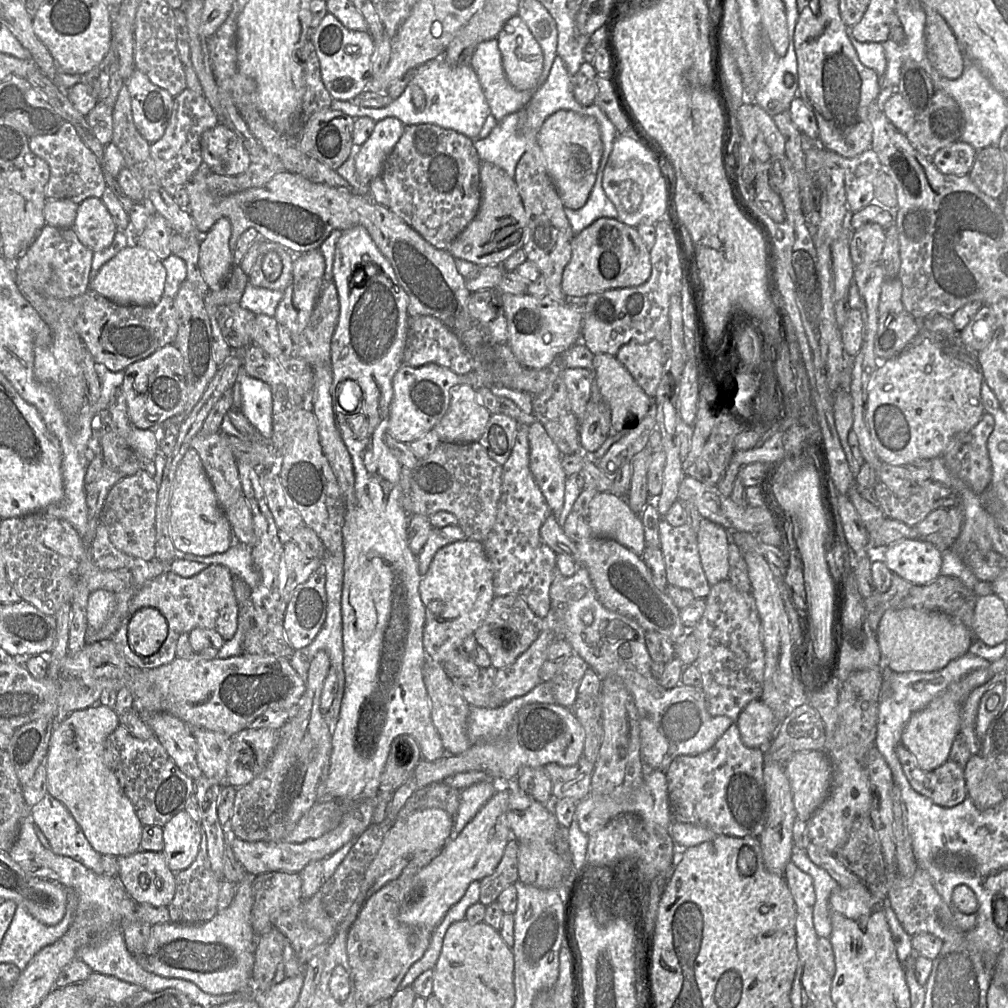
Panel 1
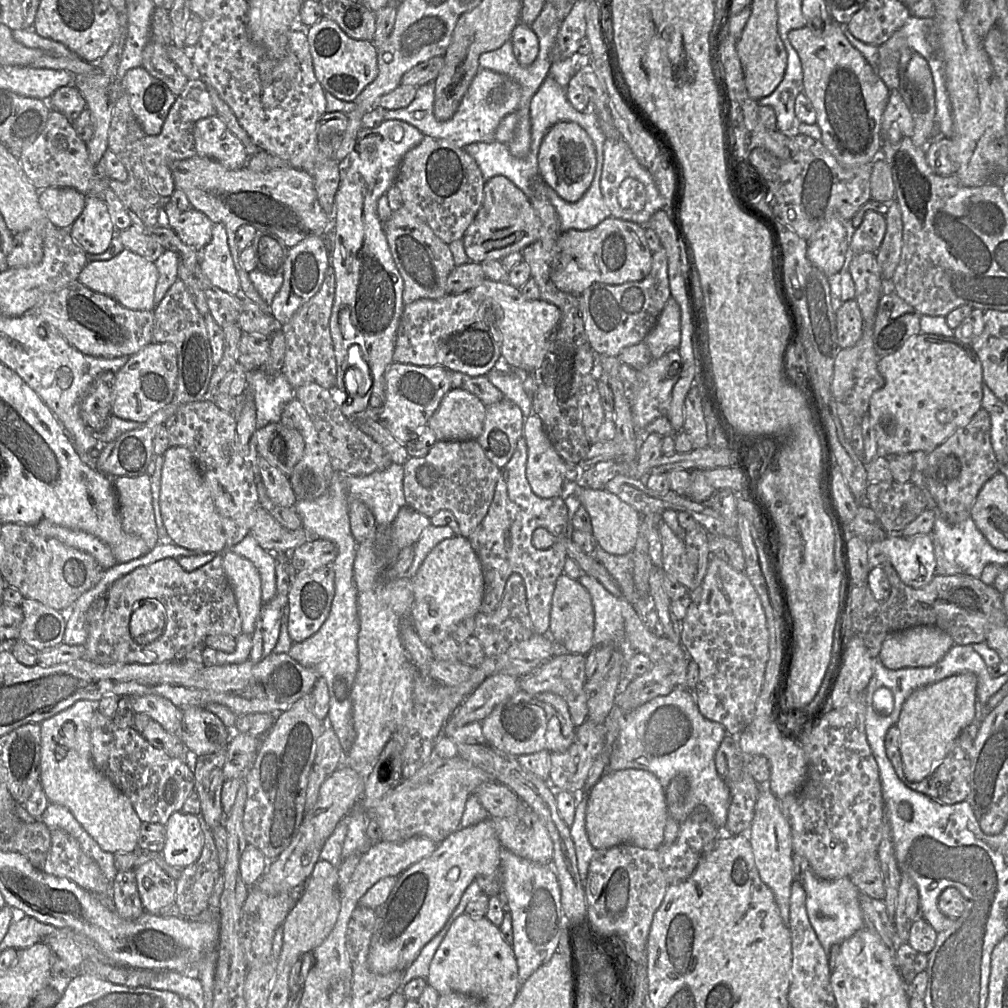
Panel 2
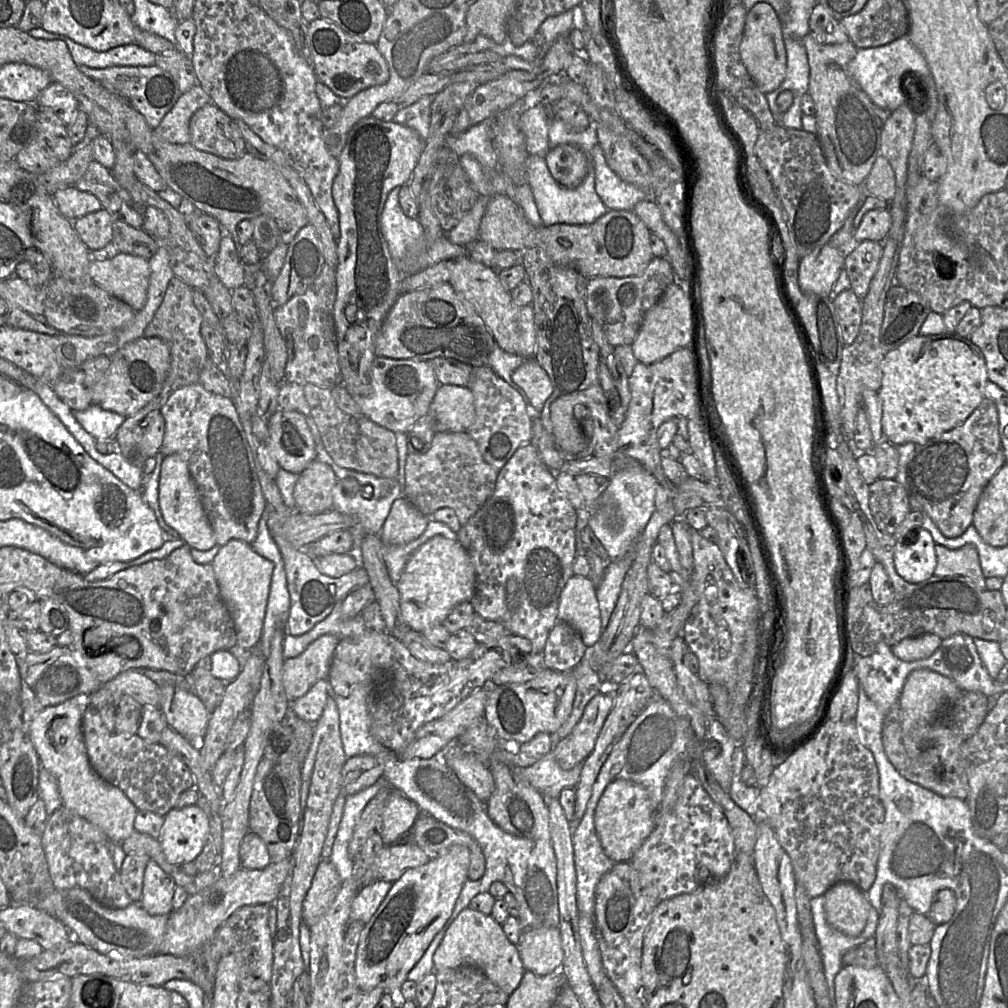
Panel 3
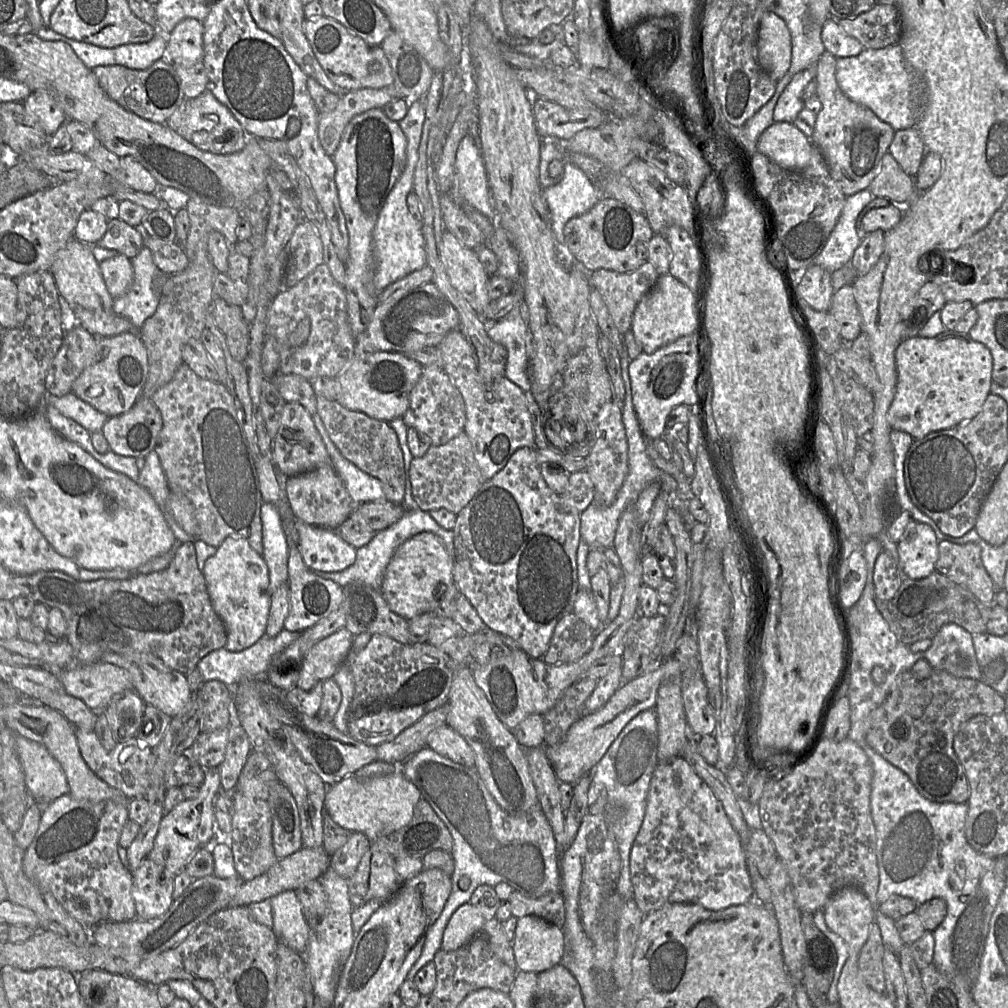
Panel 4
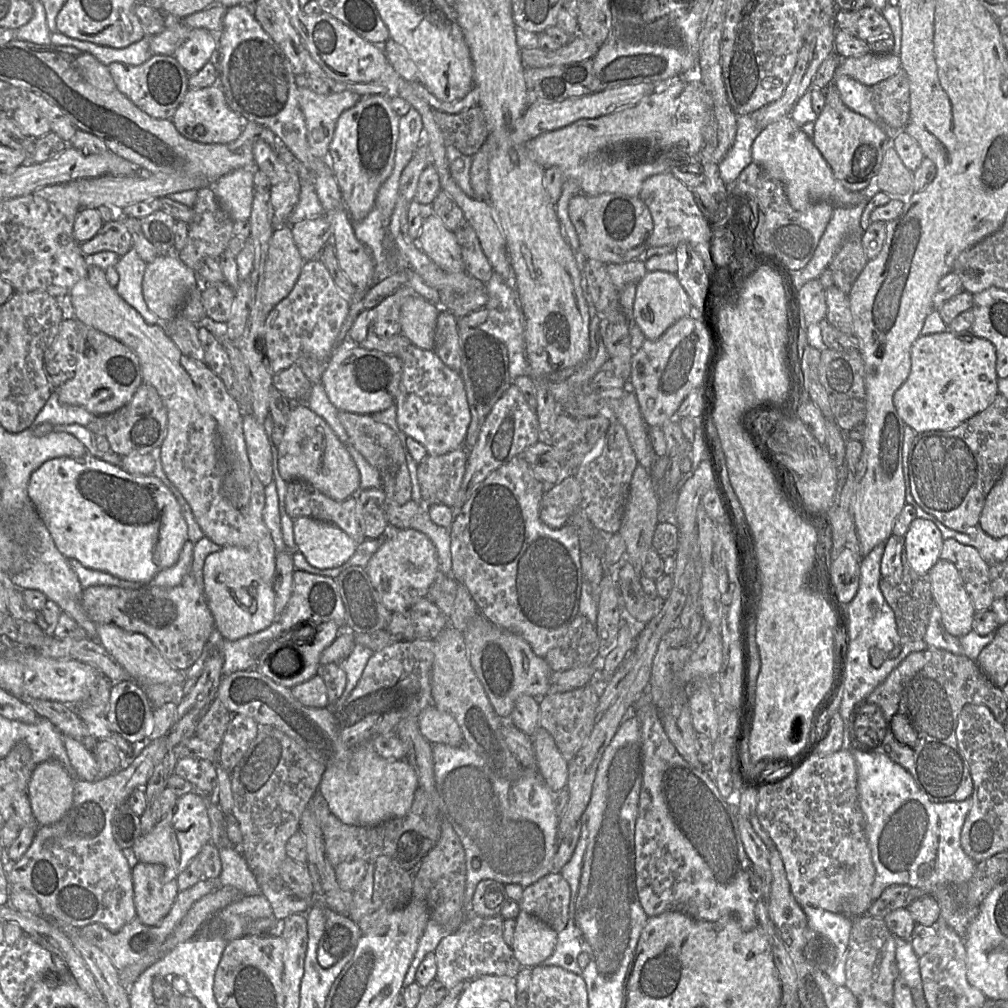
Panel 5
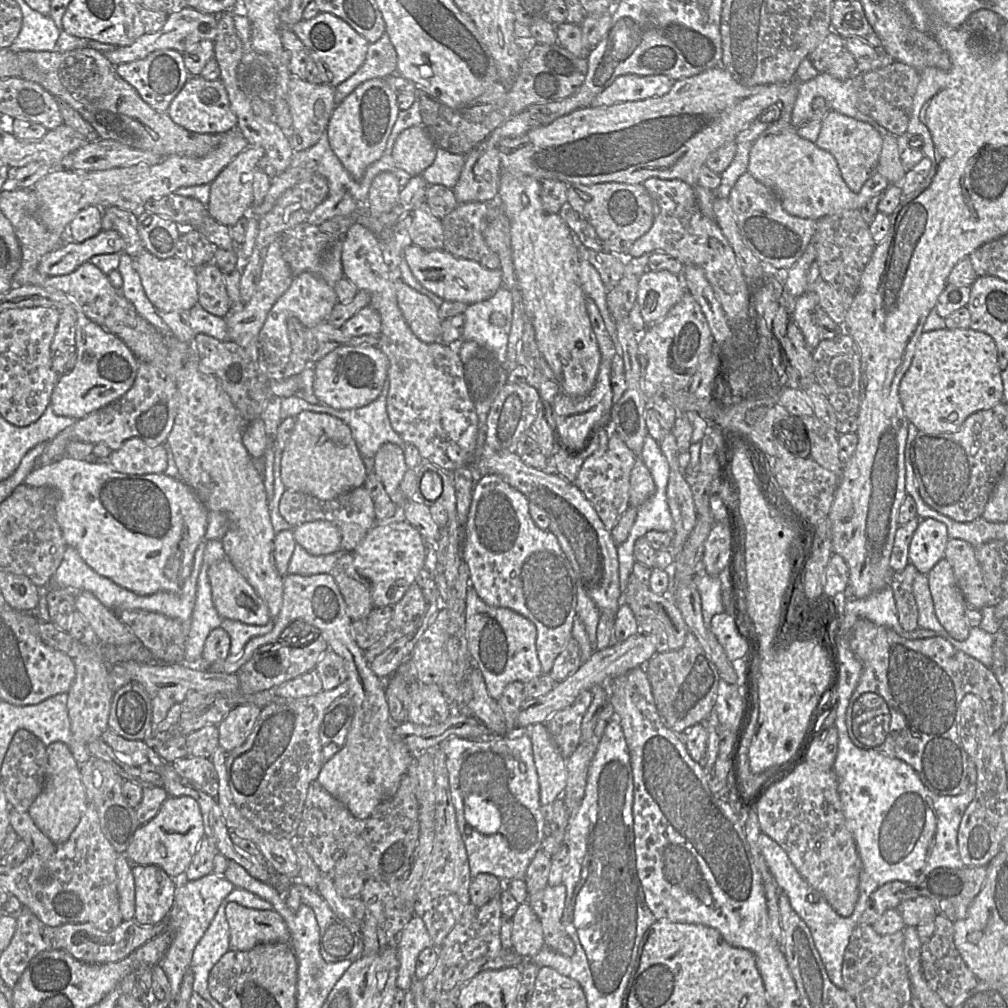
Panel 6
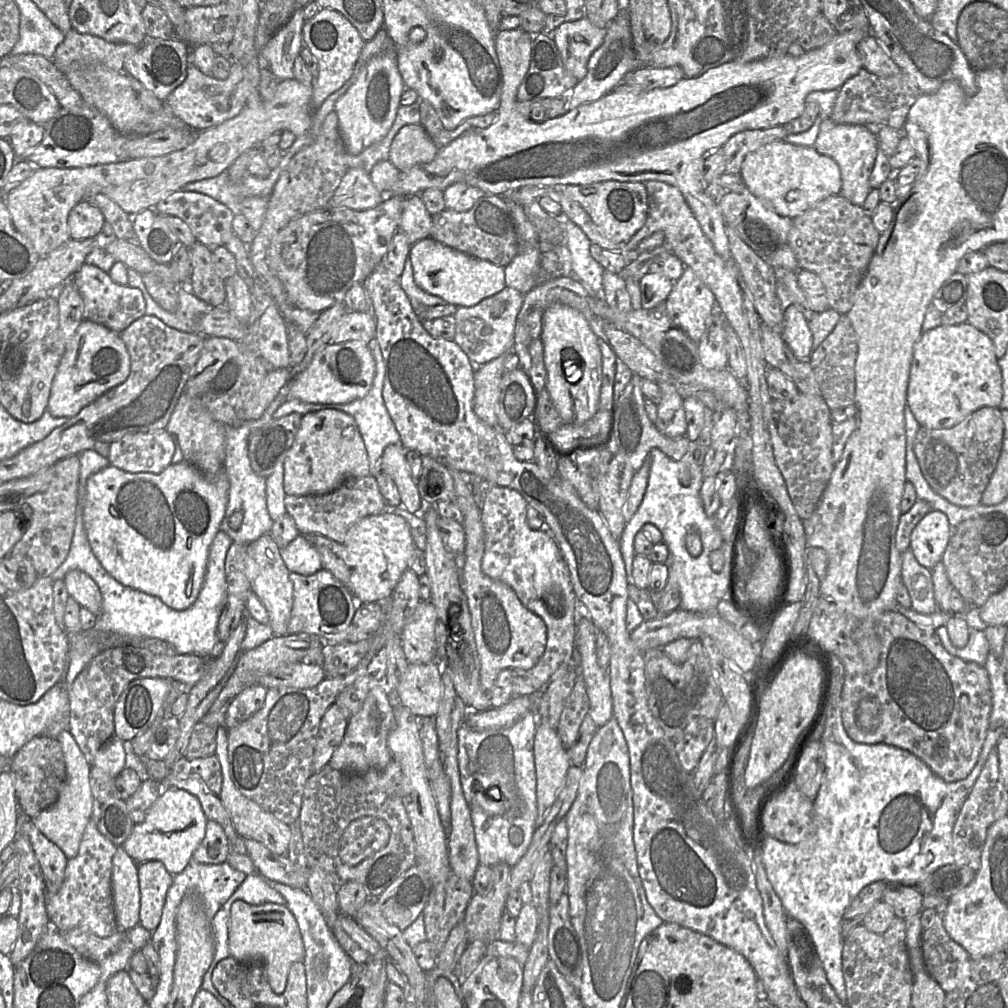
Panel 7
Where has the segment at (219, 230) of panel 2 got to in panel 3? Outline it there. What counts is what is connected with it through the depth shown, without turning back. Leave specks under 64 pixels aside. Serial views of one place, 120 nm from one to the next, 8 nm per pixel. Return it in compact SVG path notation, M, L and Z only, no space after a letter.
M223 230L220 247L214 260L214 271L222 284L229 290L244 286L244 265L234 240Z

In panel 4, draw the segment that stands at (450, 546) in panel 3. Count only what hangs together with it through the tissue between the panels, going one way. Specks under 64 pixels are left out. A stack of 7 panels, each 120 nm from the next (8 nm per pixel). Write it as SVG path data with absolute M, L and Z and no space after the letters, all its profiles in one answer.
M420 532L397 548L386 568L380 591L390 609L407 620L425 613L434 614L439 601L439 586L454 581L453 568L454 557L447 552L442 540L432 532Z

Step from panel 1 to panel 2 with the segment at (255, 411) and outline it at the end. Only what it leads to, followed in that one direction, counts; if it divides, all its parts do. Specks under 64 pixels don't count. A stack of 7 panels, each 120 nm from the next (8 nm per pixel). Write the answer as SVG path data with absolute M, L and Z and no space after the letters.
M264 369L247 372L246 392L256 407L257 427L278 423L284 407L294 399L294 388L283 373L268 374Z

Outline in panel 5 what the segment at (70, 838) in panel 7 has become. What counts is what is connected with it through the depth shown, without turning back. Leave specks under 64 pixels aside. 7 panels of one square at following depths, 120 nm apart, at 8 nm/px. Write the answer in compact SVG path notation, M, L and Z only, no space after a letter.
M50 759L37 765L28 785L33 814L40 826L59 821L73 803L75 781L63 765Z

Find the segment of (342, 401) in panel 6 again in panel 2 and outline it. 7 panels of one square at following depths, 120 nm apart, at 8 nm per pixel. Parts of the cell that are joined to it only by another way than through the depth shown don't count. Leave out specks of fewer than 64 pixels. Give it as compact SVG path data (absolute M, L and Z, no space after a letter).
M393 362L386 369L385 382L385 403L378 422L404 445L416 432L428 425L429 419L439 407L443 397L452 388L449 380L449 370L442 366L415 366L398 362Z

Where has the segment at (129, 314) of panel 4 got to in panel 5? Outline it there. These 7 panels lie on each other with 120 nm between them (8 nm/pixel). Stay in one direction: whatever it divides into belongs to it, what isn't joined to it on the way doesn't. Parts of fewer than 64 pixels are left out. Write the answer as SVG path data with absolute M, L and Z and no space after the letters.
M135 249L120 256L115 264L119 275L116 291L119 296L134 308L149 325L158 324L160 320L147 307L142 293L142 281L147 263L144 262Z

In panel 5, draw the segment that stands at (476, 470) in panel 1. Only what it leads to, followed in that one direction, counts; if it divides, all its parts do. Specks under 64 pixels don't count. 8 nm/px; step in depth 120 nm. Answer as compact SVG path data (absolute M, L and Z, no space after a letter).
M458 448L443 455L427 455L417 465L421 498L427 505L453 507L466 472L468 451Z

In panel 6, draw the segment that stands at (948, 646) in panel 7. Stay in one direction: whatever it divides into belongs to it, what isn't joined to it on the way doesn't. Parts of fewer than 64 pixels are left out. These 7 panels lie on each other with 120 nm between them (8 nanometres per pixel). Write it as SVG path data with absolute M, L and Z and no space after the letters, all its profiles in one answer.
M971 627L966 640L959 641L947 636L947 640L958 650L980 661L990 668L992 665L992 652L994 636L980 627Z

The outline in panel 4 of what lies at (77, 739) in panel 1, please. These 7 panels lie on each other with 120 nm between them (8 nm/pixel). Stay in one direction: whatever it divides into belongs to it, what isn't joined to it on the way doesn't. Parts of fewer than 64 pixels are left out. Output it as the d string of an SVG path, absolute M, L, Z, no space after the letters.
M14 703L4 707L4 720L15 733L41 743L48 749L61 764L73 797L91 802L110 800L129 805L130 799L122 791L108 785L89 768L80 751L76 727L59 711L46 705L29 706Z

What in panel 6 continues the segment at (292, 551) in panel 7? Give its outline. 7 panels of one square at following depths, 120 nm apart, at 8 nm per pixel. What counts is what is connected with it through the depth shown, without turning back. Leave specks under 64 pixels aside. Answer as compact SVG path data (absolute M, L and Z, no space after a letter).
M296 543L288 565L288 573L304 576L330 573L337 561L346 552L347 551L340 550L332 554L314 556Z

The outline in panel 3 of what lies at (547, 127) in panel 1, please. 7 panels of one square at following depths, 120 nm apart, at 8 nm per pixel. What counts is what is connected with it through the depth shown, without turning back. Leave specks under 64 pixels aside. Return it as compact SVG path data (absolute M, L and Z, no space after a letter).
M561 144L550 149L545 161L552 177L569 189L577 188L588 172L586 156L574 144Z

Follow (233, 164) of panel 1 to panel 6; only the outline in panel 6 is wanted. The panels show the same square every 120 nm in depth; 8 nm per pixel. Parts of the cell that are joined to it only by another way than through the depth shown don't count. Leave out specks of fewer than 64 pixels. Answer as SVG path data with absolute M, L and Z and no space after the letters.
M189 76L181 91L171 102L167 114L181 127L201 134L223 134L236 128L238 120L231 110L227 91L223 83L217 80L205 80L198 76Z

